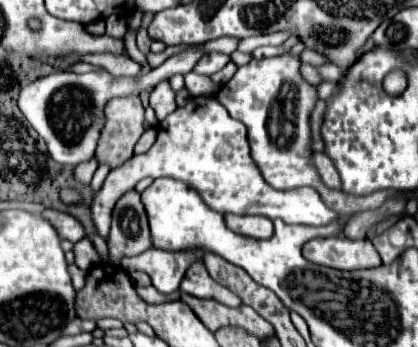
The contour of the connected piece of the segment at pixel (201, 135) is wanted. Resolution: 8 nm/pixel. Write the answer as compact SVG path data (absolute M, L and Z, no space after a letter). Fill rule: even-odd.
M193 97L187 101L185 107L175 109L171 115L167 115L159 125L157 125L157 141L153 147L143 153L143 155L133 155L131 161L125 161L117 169L111 169L107 179L103 181L101 189L95 193L91 201L91 217L97 233L107 240L112 221L113 205L123 197L129 189L133 189L141 179L151 177L171 177L177 181L187 183L191 189L195 189L201 199L205 201L207 207L221 215L263 215L269 219L283 219L289 225L327 225L337 219L337 213L331 211L319 197L319 193L313 187L301 187L301 189L287 189L279 191L273 189L259 173L257 165L253 163L249 155L249 145L247 145L247 129L241 121L229 117L229 113L215 101L215 97Z

